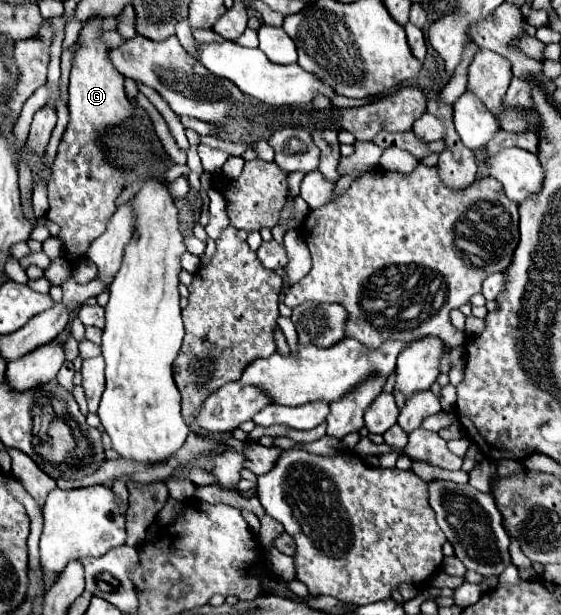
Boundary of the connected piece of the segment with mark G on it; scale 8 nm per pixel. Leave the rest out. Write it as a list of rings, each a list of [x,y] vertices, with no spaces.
[[[103,17],[87,19],[79,31],[79,43],[73,53],[73,69],[69,81],[69,111],[71,119],[59,143],[49,185],[47,217],[61,225],[59,239],[73,255],[83,255],[87,247],[105,231],[107,219],[115,213],[115,199],[123,189],[123,175],[115,171],[101,151],[101,133],[107,127],[119,125],[131,117],[131,103],[125,95],[123,73],[111,63],[109,47],[103,43]]]

